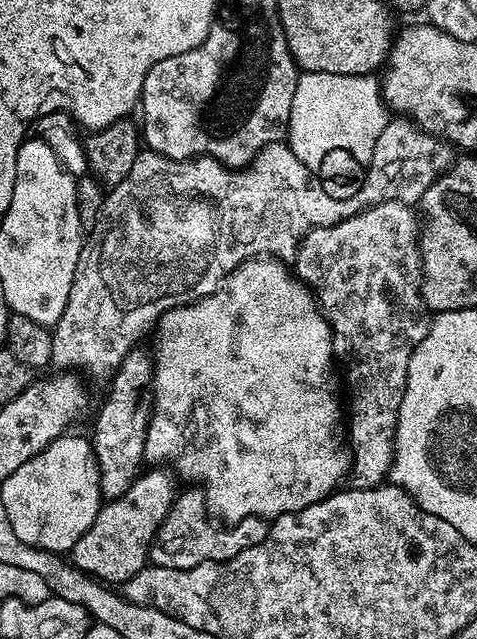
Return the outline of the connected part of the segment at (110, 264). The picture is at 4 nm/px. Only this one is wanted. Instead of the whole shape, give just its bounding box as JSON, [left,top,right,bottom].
[51,118,453,381]

